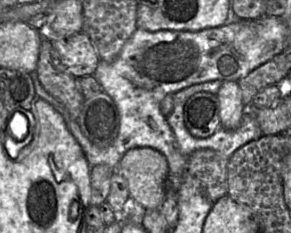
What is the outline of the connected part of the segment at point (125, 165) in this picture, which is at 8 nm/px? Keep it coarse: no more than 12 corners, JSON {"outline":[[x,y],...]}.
{"outline":[[150,147],[131,148],[116,170],[142,208],[160,207],[168,164]]}

